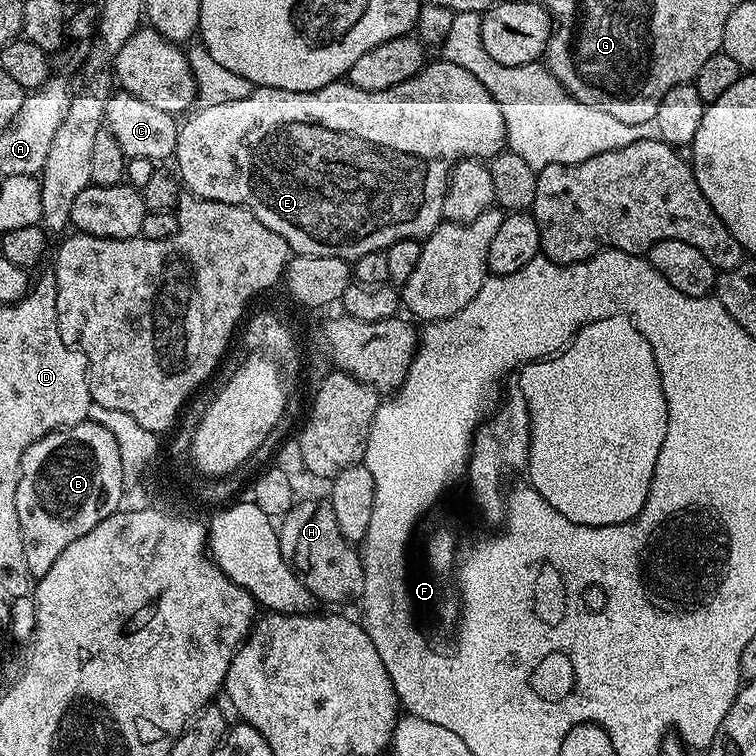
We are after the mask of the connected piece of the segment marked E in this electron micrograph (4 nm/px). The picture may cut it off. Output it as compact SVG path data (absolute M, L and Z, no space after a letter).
M437 58L436 61L425 63L420 73L410 77L406 82L402 82L393 88L387 88L381 92L367 92L366 90L358 90L353 84L347 82L337 82L335 84L327 84L324 88L319 88L316 92L291 92L290 90L278 90L277 88L253 87L251 94L246 98L241 98L234 102L224 102L221 105L203 105L197 107L195 111L187 117L188 121L181 123L176 130L176 151L174 153L174 161L176 160L175 171L178 173L179 179L182 181L183 187L187 189L193 196L200 196L204 200L217 200L218 202L226 202L227 204L242 204L245 208L251 210L254 218L258 218L258 222L262 222L262 226L270 226L270 230L274 230L274 234L278 234L288 244L289 249L298 256L329 256L330 258L342 258L349 262L355 262L362 258L364 254L371 252L383 252L389 248L394 242L402 242L403 240L419 240L432 235L432 231L437 228L444 220L442 214L442 206L444 199L448 193L448 181L452 178L452 167L460 160L482 160L491 161L493 156L500 155L505 151L506 141L508 139L508 131L504 125L502 112L498 106L498 102L494 102L494 98L486 90L486 86L482 86L482 82L478 82L478 78L474 78L474 74L470 74L470 70L466 70L462 66L454 66L454 62Z

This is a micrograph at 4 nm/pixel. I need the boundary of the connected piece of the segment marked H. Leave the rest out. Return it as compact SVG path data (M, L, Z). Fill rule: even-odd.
M327 499L304 500L293 504L291 510L279 521L280 553L290 566L290 570L300 580L300 585L308 591L309 597L317 596L328 604L348 604L359 601L363 594L364 557L354 549L353 541L346 539L338 526L338 518L334 514L331 503Z

